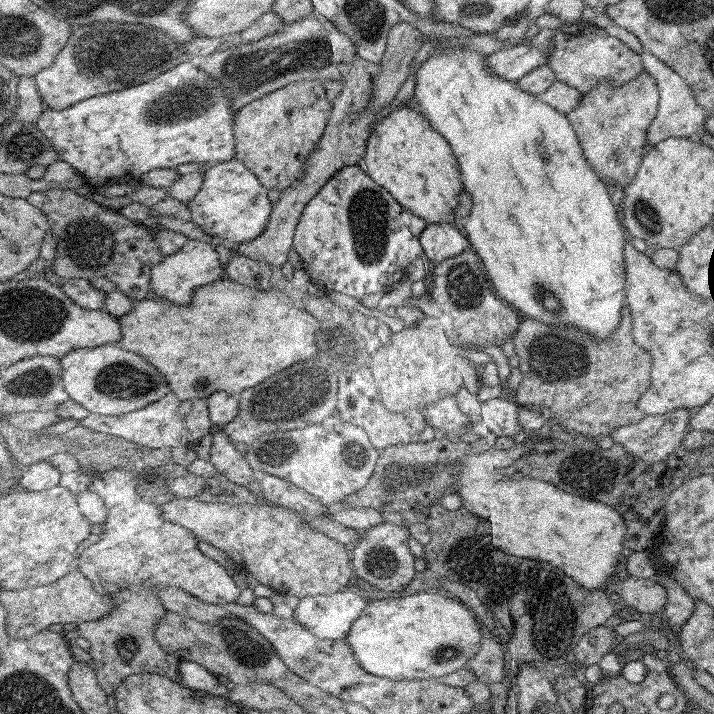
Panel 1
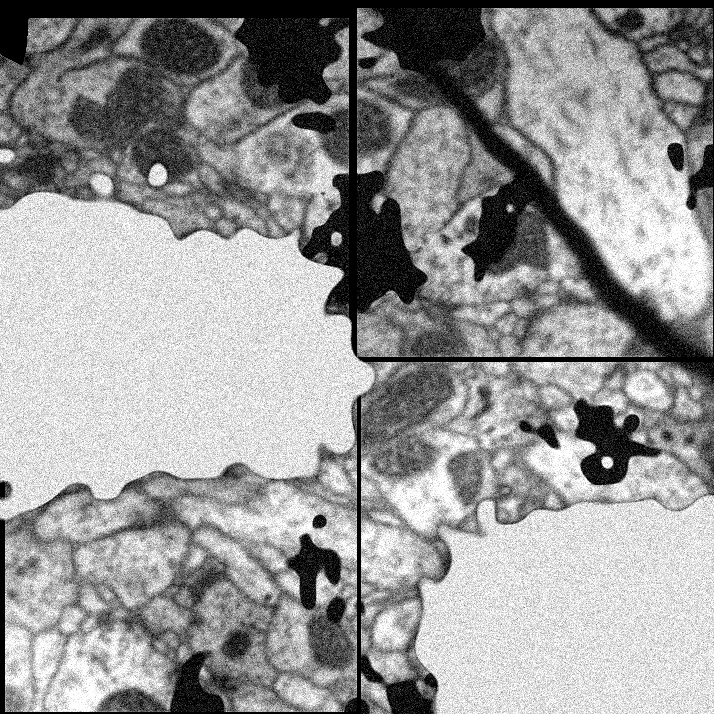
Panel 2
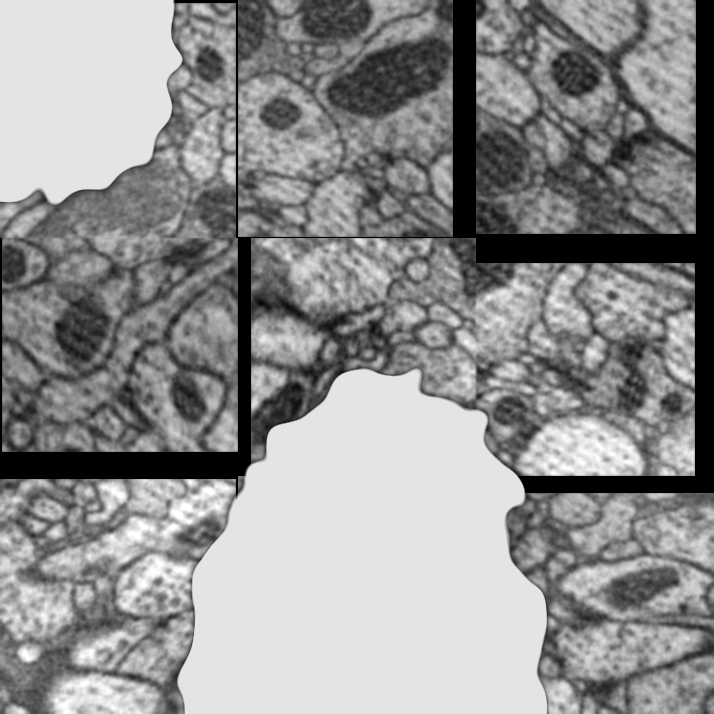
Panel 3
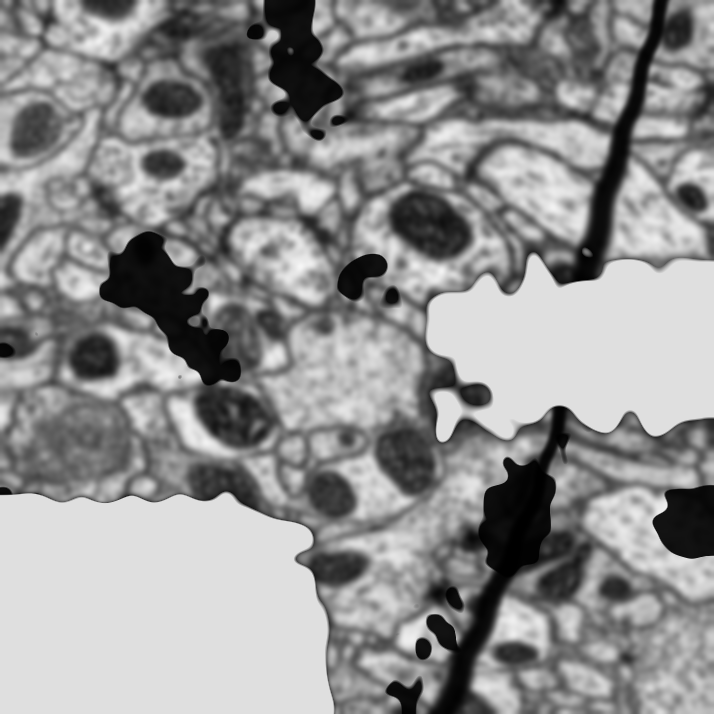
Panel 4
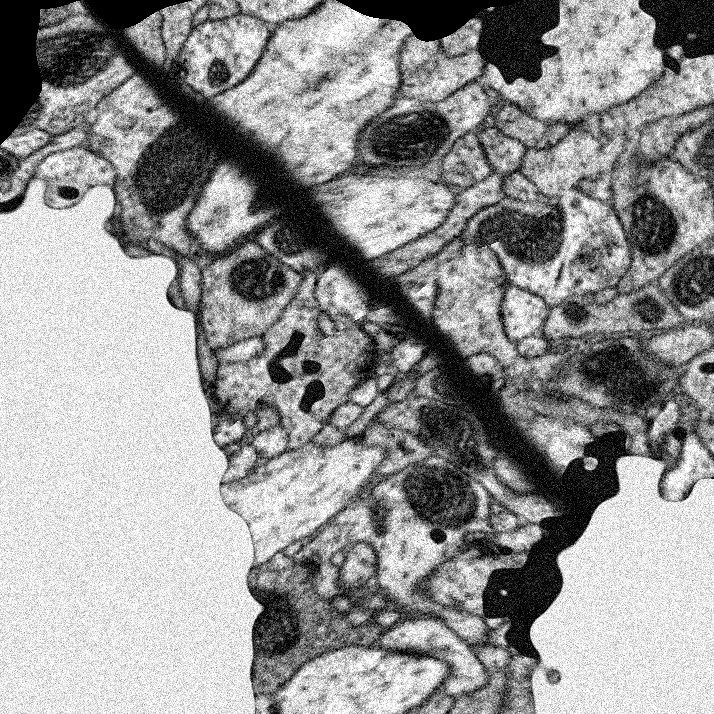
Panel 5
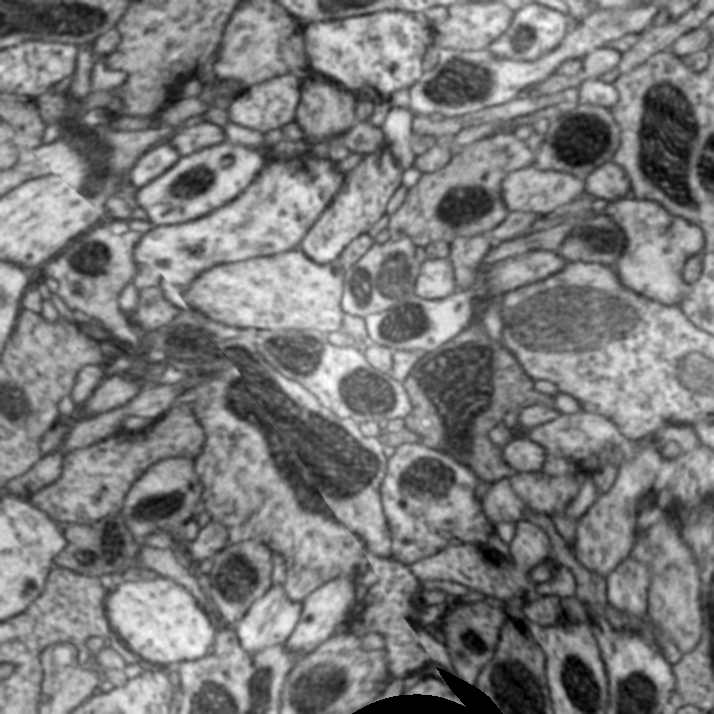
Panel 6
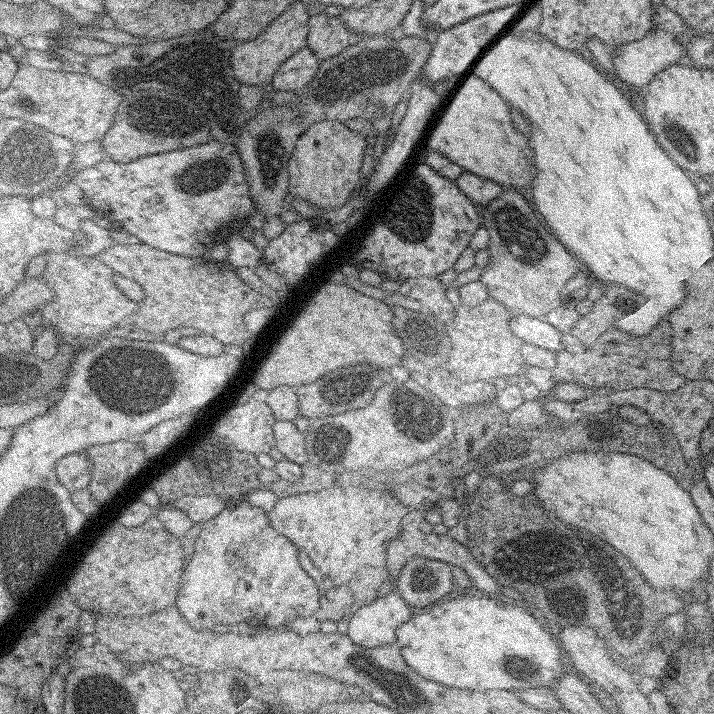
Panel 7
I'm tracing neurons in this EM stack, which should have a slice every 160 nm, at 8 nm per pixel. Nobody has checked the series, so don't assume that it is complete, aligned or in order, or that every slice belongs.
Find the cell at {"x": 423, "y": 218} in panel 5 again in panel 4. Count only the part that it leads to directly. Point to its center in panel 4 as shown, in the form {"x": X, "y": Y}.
{"x": 558, "y": 197}

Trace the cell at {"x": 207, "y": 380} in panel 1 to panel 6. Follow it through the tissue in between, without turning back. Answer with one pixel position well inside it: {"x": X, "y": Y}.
{"x": 290, "y": 292}

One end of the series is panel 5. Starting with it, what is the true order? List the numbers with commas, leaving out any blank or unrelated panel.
5, 2, 1, 7, 4, 3, 6

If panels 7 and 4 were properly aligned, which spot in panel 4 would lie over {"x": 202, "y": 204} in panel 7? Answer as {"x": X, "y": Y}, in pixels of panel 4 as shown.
{"x": 181, "y": 183}

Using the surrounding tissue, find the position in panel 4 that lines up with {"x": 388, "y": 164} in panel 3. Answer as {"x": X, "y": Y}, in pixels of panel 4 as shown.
{"x": 369, "y": 639}

